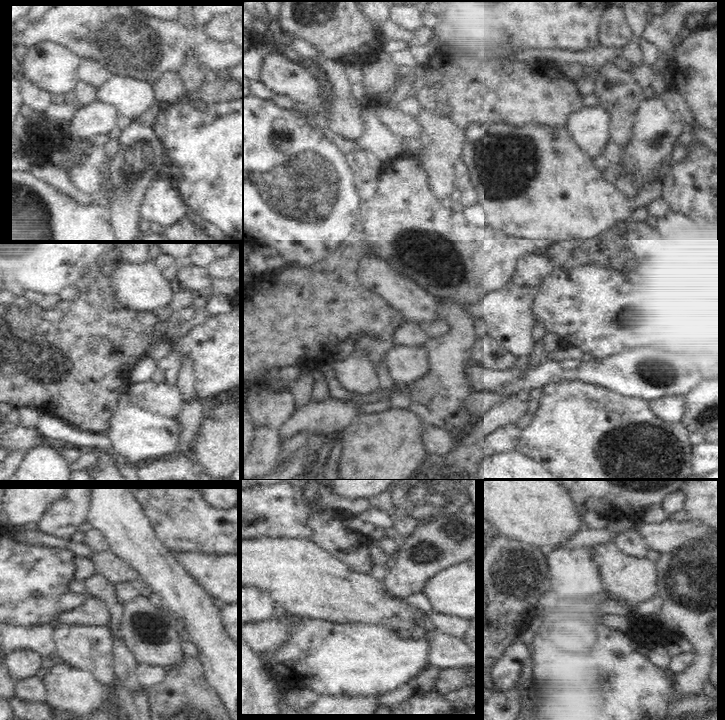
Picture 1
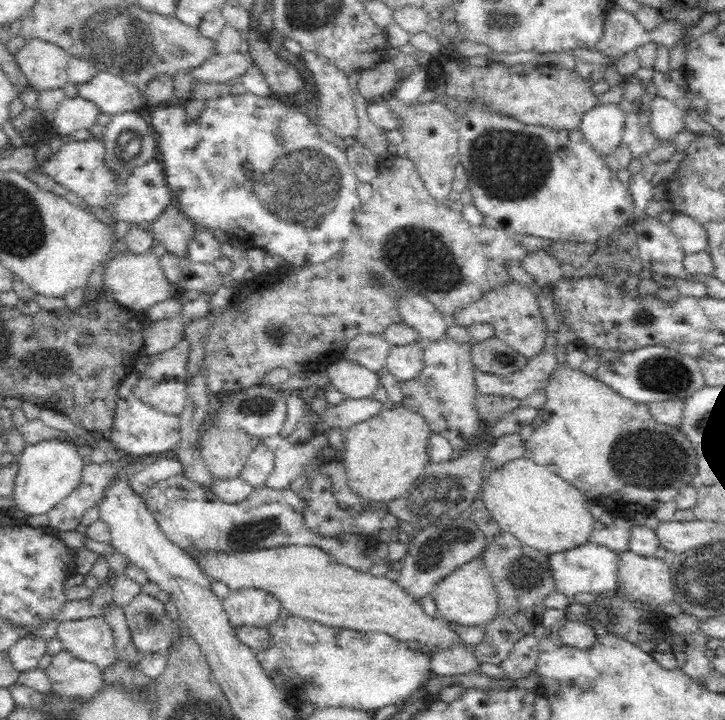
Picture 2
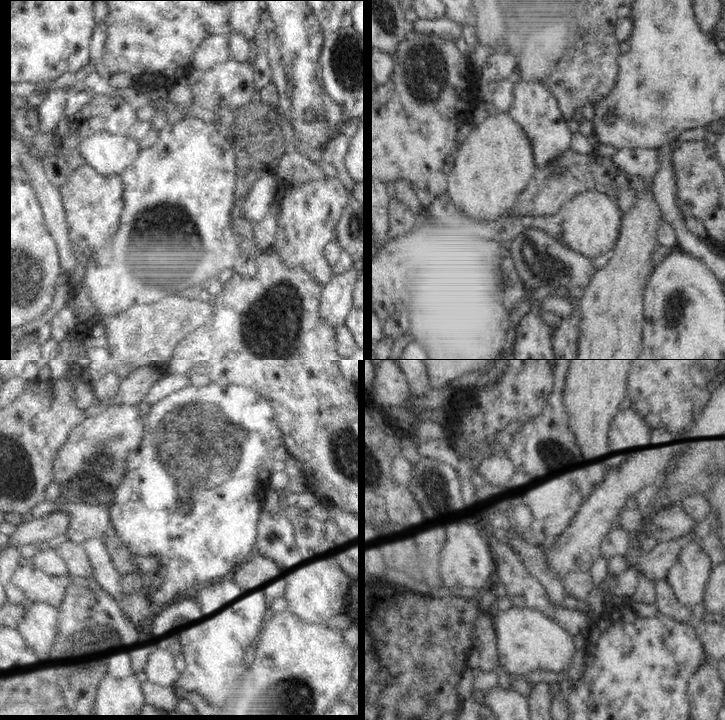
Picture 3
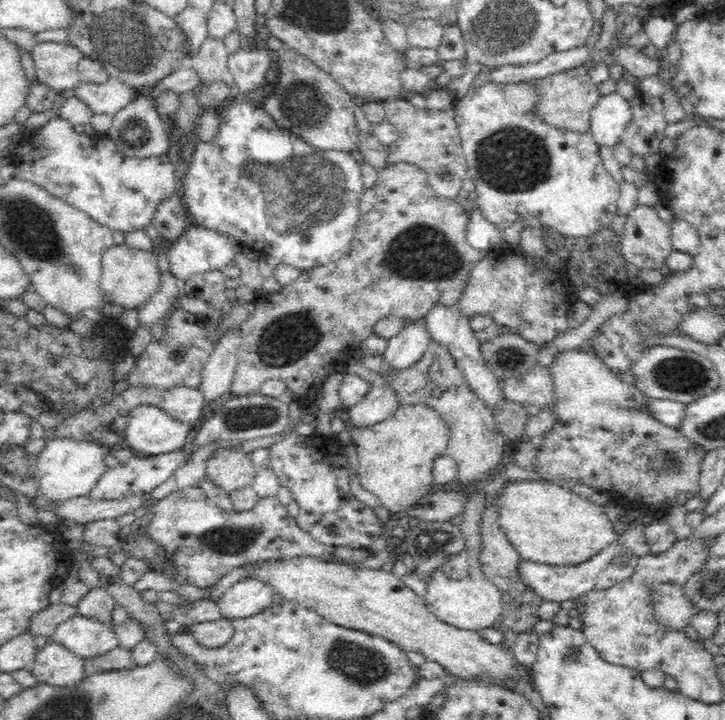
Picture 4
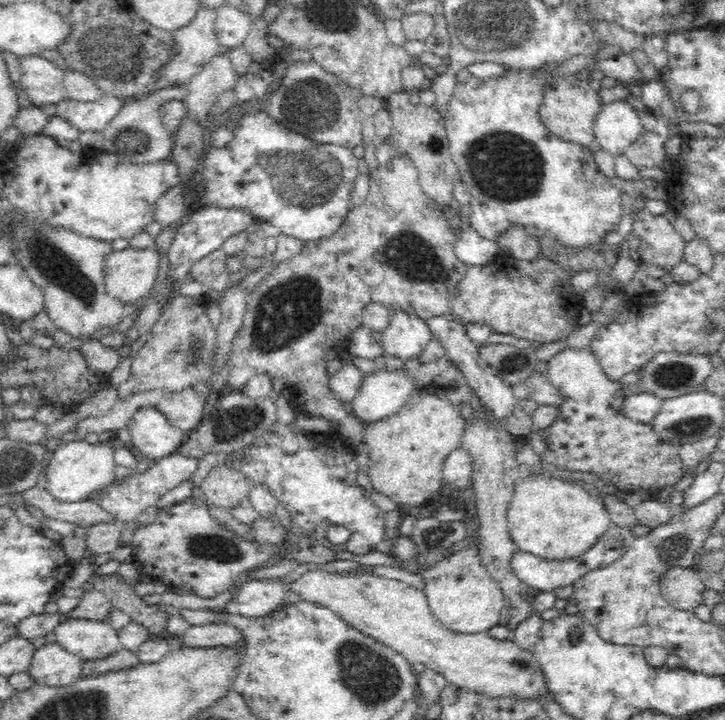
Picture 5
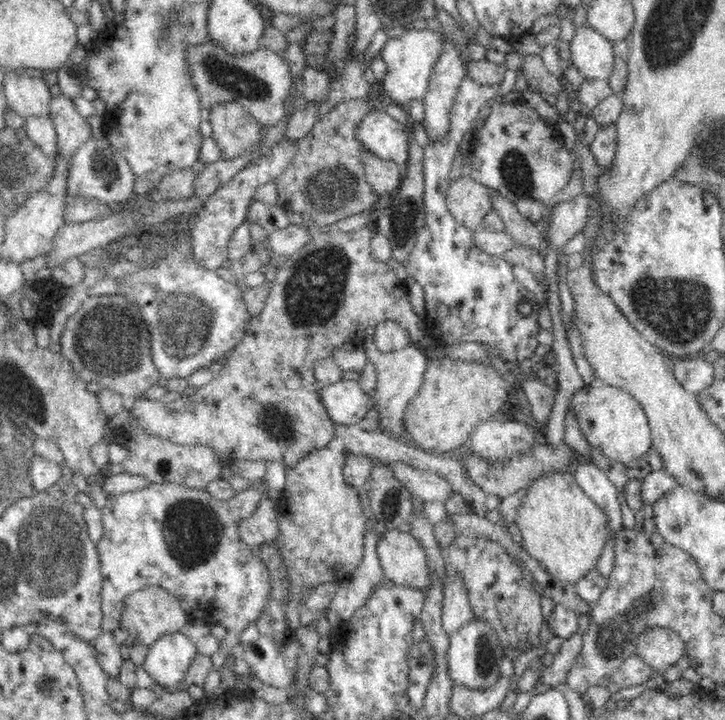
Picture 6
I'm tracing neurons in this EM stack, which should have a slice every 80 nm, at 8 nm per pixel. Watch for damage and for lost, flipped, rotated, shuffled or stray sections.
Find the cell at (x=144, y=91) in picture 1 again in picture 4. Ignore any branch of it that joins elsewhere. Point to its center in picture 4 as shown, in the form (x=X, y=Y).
(x=113, y=95)

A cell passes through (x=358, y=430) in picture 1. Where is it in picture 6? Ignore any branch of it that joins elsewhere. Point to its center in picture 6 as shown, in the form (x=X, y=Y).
(x=456, y=395)

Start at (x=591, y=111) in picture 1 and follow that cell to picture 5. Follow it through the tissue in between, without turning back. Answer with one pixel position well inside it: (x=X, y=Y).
(x=618, y=125)

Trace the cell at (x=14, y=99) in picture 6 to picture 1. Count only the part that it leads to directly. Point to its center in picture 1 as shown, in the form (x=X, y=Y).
(x=49, y=66)

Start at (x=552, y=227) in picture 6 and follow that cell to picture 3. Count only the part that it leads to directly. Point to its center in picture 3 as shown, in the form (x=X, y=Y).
(x=630, y=437)

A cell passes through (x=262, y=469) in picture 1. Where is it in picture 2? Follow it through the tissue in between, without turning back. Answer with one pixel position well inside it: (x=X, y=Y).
(x=261, y=461)

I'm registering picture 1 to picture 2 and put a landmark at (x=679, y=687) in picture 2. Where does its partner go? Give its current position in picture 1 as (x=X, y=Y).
(x=670, y=687)

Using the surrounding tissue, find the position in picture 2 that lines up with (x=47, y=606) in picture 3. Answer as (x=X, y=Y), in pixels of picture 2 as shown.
(x=178, y=9)

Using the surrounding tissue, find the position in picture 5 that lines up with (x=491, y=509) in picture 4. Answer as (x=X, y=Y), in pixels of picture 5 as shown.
(x=496, y=499)

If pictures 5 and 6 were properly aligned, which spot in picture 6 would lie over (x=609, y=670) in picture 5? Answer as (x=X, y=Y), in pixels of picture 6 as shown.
(x=720, y=558)

